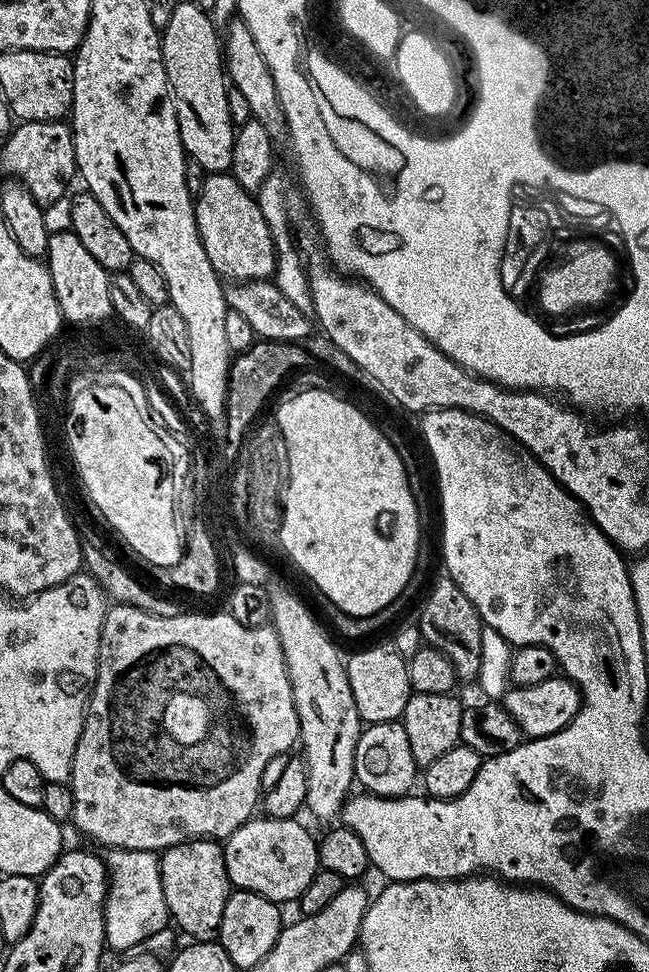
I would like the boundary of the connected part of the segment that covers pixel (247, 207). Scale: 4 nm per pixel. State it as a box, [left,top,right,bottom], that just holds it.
[194,172,276,282]

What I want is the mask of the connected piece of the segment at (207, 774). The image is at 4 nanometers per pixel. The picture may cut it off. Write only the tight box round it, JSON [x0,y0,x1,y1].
[70,603,300,852]

